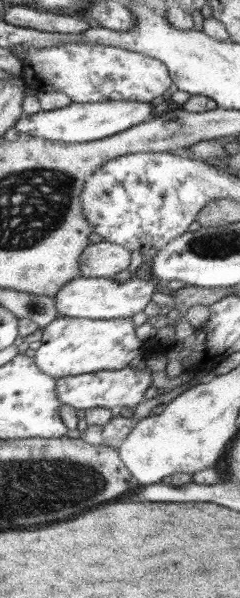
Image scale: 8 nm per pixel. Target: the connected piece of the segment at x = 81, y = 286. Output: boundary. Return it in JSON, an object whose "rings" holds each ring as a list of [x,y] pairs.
{"rings":[[[133,276],[121,283],[113,278],[77,277],[69,283],[65,283],[55,298],[55,308],[61,316],[81,319],[128,319],[137,313],[144,311],[147,303],[151,301],[151,295],[159,289],[160,283],[155,280],[145,281]]]}

